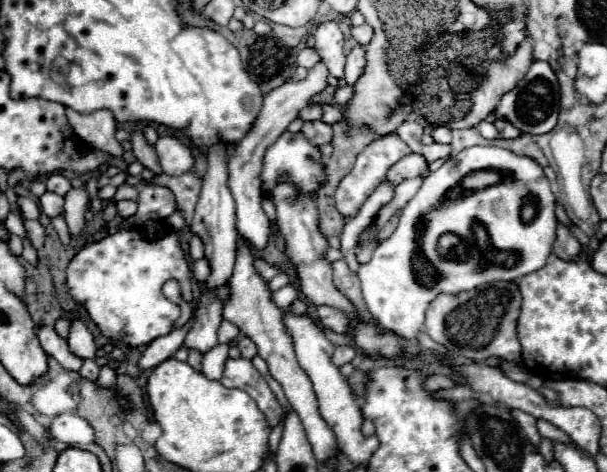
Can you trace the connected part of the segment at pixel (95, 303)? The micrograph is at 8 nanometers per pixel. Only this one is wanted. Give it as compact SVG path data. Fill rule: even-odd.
M167 225L157 239L147 239L141 227L107 235L97 243L85 245L67 267L67 285L73 299L85 307L101 333L111 341L125 341L133 347L147 345L173 331L181 309L161 291L169 279L179 283L183 301L193 299L193 275L187 257Z

